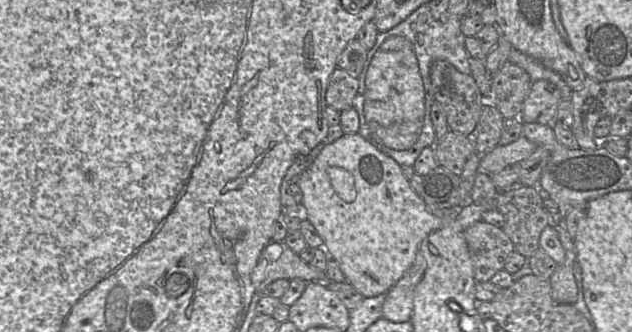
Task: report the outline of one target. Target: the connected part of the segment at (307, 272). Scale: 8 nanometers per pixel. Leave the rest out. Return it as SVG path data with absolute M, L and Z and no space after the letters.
M271 239L263 247L257 265L252 272L252 284L256 293L275 280L285 278L319 282L327 286L334 282L326 276L326 270L319 270L302 260L284 240Z

